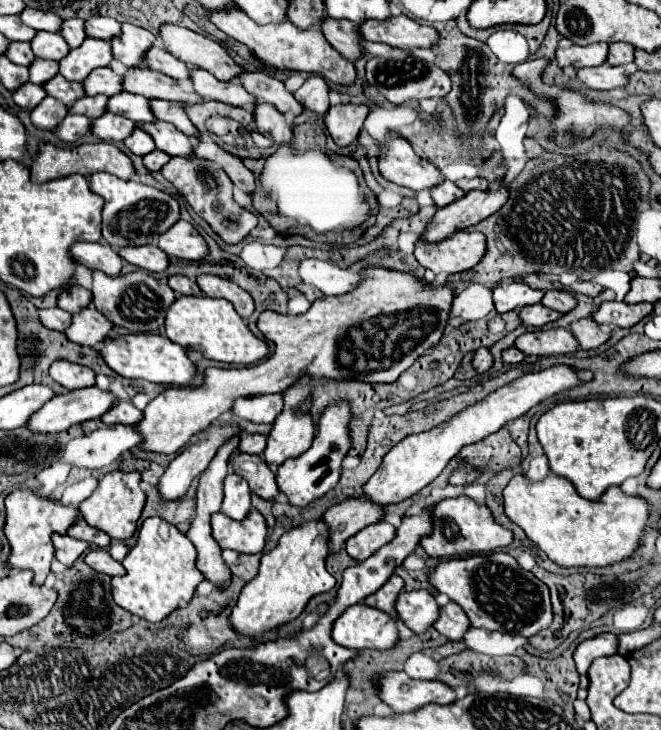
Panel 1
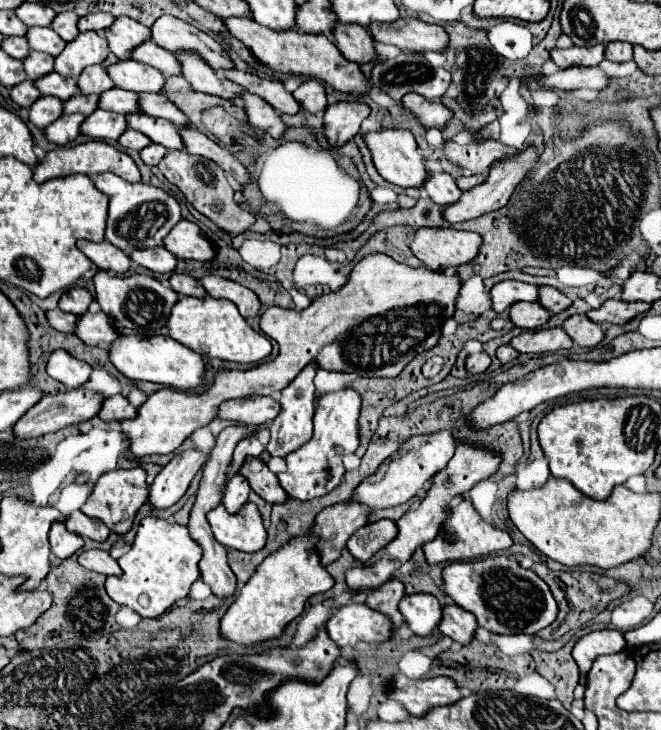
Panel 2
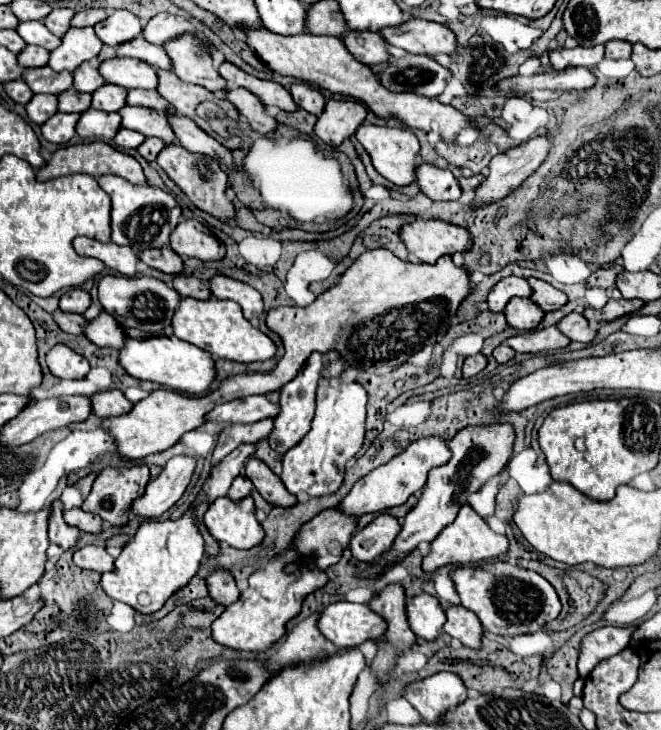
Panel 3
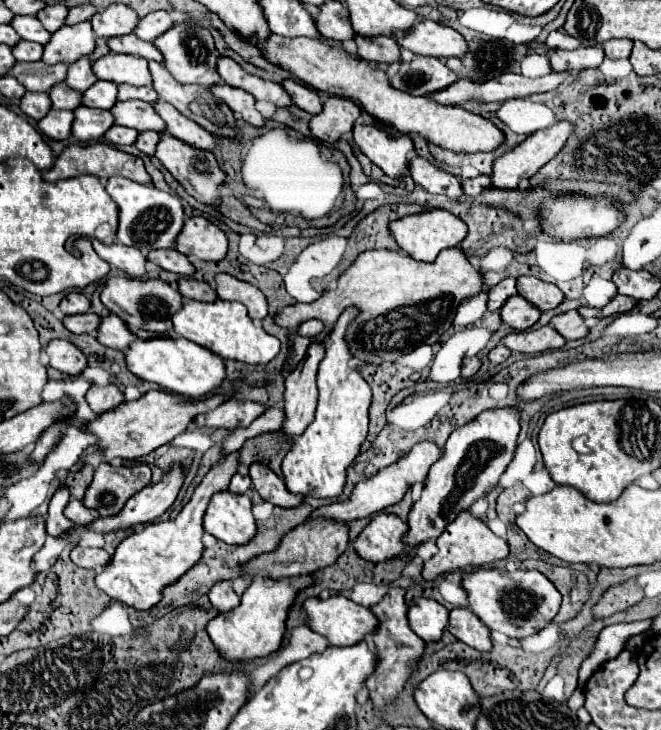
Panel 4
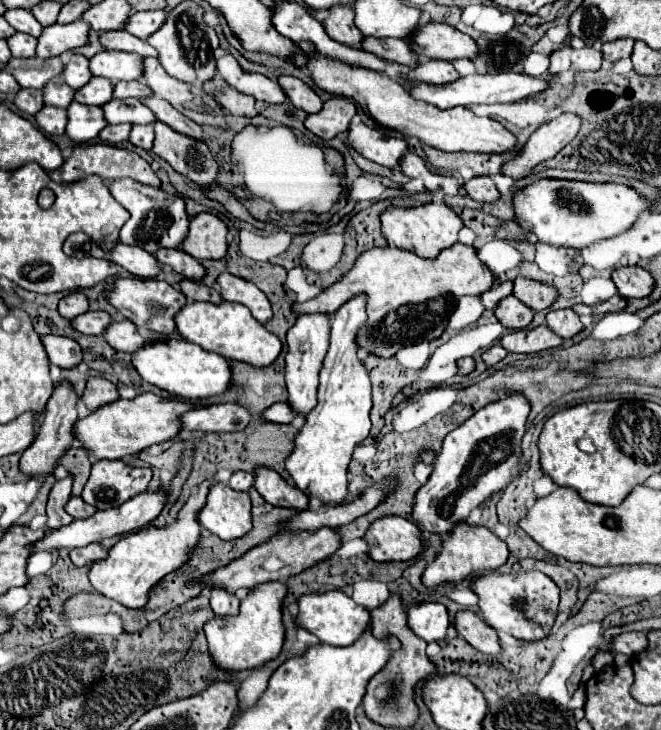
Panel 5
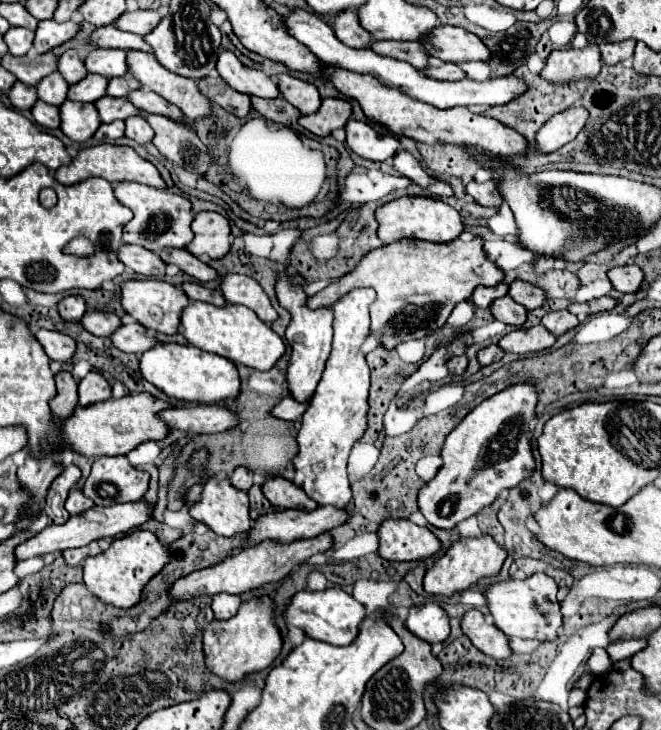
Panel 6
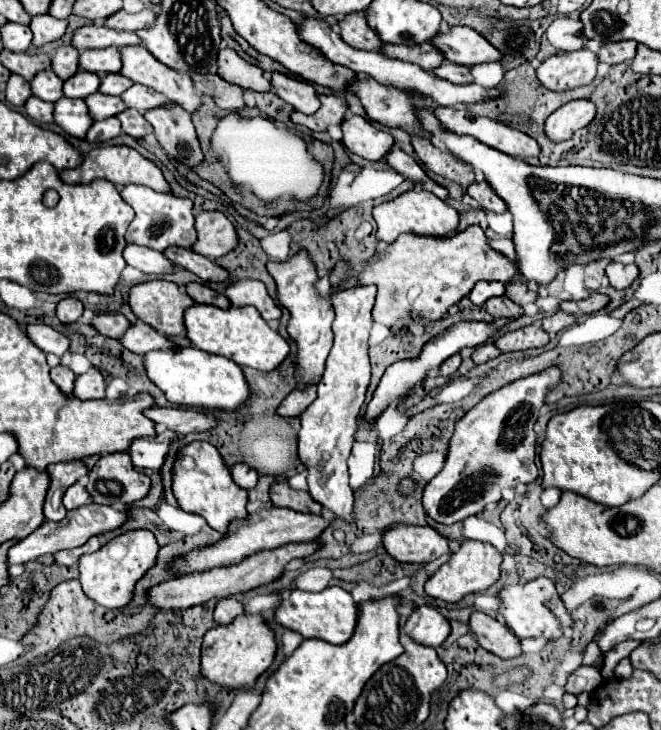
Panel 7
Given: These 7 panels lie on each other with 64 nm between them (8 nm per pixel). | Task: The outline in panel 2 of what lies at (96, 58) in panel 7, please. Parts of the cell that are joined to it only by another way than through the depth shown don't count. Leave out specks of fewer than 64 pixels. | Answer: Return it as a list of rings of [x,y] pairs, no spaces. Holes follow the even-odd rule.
[[[120,60],[108,68],[108,74],[112,74],[118,88],[130,92],[162,92],[166,84],[166,76],[162,72],[136,60]]]

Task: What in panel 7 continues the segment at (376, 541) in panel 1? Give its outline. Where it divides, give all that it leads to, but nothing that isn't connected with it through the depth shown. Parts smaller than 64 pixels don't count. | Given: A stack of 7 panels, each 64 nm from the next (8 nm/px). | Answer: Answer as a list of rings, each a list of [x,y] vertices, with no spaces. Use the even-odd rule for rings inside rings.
[[[396,524],[382,534],[386,552],[398,562],[432,562],[444,554],[450,554],[446,538],[442,538],[430,526]]]

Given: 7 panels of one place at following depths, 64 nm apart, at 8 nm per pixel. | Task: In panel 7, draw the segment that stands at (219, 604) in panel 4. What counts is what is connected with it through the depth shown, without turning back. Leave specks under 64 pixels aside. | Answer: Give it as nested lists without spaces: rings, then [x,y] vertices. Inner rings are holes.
[[[222,598],[218,600],[214,608],[214,622],[216,624],[230,624],[238,614],[244,612],[244,606],[234,598]]]

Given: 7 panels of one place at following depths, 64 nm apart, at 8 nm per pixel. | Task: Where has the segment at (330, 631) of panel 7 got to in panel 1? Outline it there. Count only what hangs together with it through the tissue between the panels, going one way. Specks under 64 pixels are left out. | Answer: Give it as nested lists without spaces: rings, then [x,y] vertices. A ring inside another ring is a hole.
[[[366,604],[346,608],[334,622],[332,638],[352,650],[388,650],[398,644],[396,618]]]

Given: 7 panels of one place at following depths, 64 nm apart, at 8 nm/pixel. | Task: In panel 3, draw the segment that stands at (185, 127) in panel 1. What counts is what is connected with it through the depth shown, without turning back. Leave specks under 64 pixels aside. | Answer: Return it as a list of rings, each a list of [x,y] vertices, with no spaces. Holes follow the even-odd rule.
[[[128,90],[128,104],[130,106],[144,106],[156,110],[158,114],[170,114],[172,106],[164,100],[156,90]]]

